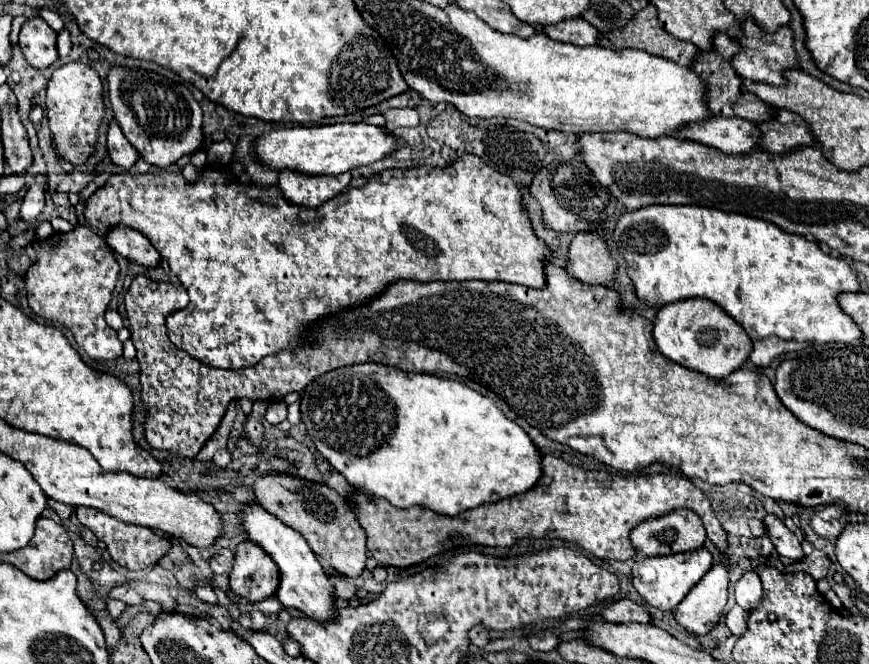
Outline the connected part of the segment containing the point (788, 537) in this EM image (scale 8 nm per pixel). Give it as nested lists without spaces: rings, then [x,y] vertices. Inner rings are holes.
[[[768,514],[764,518],[764,526],[778,550],[780,556],[784,558],[790,558],[790,560],[804,560],[804,552],[802,552],[802,546],[798,542],[798,538],[784,526],[782,520],[778,520],[776,516]]]

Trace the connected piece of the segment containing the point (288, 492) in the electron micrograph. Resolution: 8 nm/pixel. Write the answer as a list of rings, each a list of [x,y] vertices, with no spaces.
[[[268,474],[256,480],[254,492],[264,510],[274,514],[292,530],[300,532],[314,554],[348,578],[358,578],[366,568],[366,534],[346,500],[326,484],[308,482],[284,474]]]

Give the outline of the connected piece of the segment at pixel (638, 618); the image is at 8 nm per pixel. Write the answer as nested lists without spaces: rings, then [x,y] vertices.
[[[616,600],[612,604],[608,604],[606,608],[602,608],[600,616],[608,622],[616,622],[616,624],[624,624],[624,622],[650,622],[650,614],[636,602],[632,600]]]

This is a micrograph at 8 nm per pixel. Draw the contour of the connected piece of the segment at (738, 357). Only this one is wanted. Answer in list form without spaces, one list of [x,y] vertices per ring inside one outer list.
[[[688,298],[662,306],[658,310],[652,334],[666,358],[718,380],[740,368],[746,354],[752,352],[752,342],[740,324],[736,324],[724,310],[716,308],[716,304],[708,298]]]

